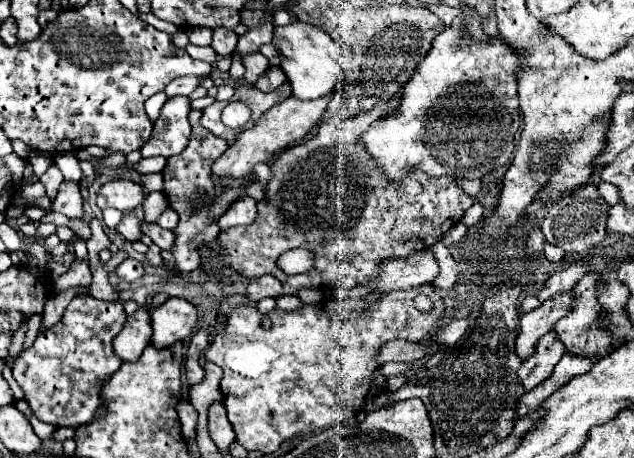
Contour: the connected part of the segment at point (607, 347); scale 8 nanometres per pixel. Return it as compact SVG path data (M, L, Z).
M585 275L585 279L581 279L581 283L577 283L577 295L581 295L581 299L577 299L577 307L573 307L573 313L569 313L567 317L563 317L561 321L557 321L553 325L553 333L557 339L563 341L565 349L569 355L575 357L587 357L587 359L601 359L603 355L609 355L609 351L613 351L613 339L609 339L609 333L597 327L597 317L599 317L599 303L595 299L595 283L599 281L599 275Z

